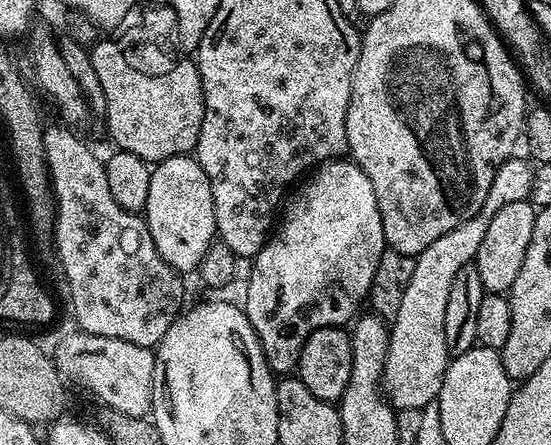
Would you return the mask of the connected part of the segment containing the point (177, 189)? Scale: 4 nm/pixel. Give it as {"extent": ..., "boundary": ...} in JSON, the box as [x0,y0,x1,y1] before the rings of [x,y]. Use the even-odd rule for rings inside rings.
{"extent":[142,155,217,273],"boundary":[[[175,155],[152,167],[150,194],[146,197],[142,218],[150,229],[150,237],[154,237],[154,249],[158,249],[166,265],[181,273],[199,268],[217,233],[210,181],[195,157]]]}

